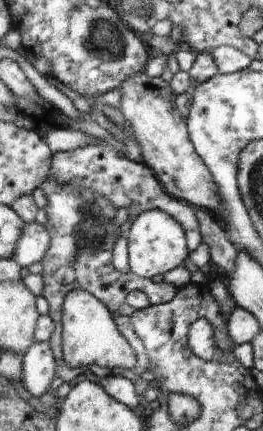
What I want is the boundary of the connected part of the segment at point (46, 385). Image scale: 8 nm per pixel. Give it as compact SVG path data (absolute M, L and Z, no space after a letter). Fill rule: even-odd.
M37 342L26 353L24 362L24 372L22 372L22 380L26 389L34 396L42 398L44 394L53 392L52 384L56 379L56 371L58 370L58 364L56 364L56 356L52 346L49 342L41 343Z

